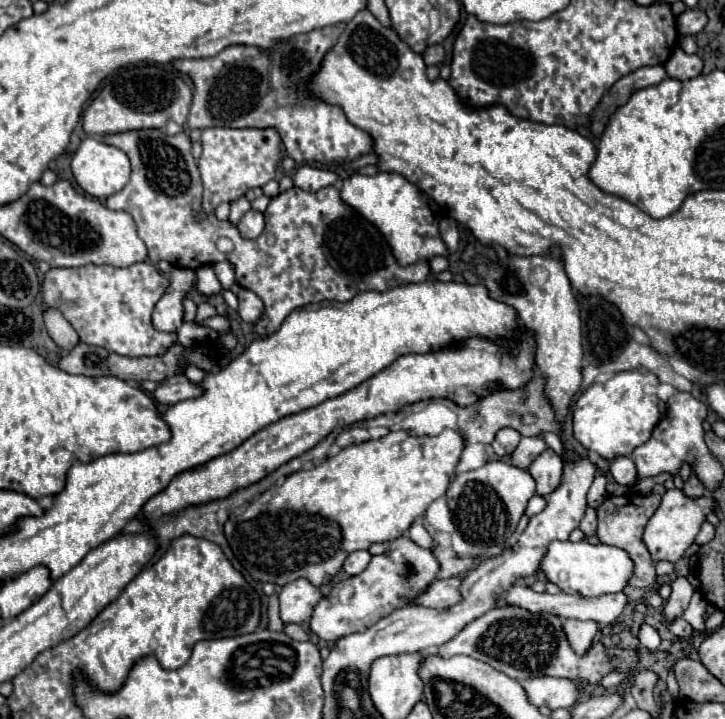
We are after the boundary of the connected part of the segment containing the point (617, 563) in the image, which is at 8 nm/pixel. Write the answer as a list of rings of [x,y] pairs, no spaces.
[[[554,540],[550,542],[548,552],[540,562],[540,572],[544,572],[548,582],[554,582],[566,594],[600,596],[624,590],[628,578],[632,576],[632,560],[628,558],[628,554],[624,554],[624,550],[616,546],[606,546],[606,544],[592,546],[586,540],[582,542]]]

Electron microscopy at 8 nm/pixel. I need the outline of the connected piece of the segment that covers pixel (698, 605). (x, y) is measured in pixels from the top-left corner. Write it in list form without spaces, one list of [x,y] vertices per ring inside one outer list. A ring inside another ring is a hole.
[[[696,590],[694,596],[692,596],[692,600],[690,600],[690,606],[686,608],[686,612],[684,612],[684,616],[682,616],[686,622],[692,624],[694,632],[700,634],[700,636],[706,634],[706,618],[704,618],[706,608],[708,608],[708,602],[706,602],[706,600],[702,598],[702,594]]]

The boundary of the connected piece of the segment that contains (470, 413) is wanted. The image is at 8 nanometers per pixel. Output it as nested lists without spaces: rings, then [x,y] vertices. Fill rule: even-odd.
[[[536,372],[534,378],[520,390],[500,390],[500,392],[492,392],[488,394],[486,398],[480,398],[476,404],[472,406],[466,406],[466,408],[460,408],[456,406],[454,402],[450,400],[444,400],[448,404],[448,408],[458,416],[458,434],[464,438],[466,444],[474,444],[474,442],[480,442],[480,444],[490,444],[496,436],[498,430],[502,428],[514,428],[518,430],[522,436],[542,436],[544,432],[556,432],[568,446],[572,446],[572,436],[570,436],[570,428],[568,424],[558,424],[556,416],[554,416],[554,410],[550,408],[546,396],[544,396],[544,386],[546,386],[546,378],[542,376],[542,372]],[[526,412],[534,412],[538,416],[538,422],[530,424],[530,426],[524,426],[520,422],[518,416],[526,414]]]

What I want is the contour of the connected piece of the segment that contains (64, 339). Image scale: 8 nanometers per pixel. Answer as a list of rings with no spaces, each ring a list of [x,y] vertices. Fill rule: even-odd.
[[[44,310],[44,322],[50,338],[66,352],[70,352],[78,344],[78,334],[58,310]]]

